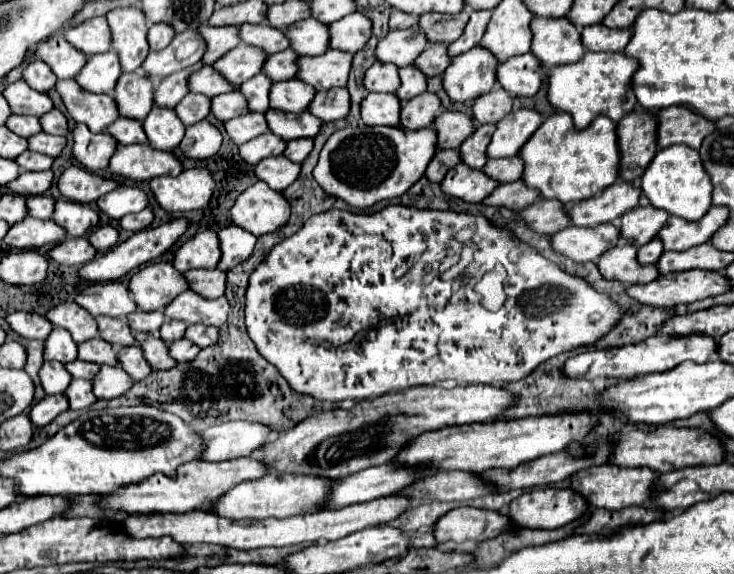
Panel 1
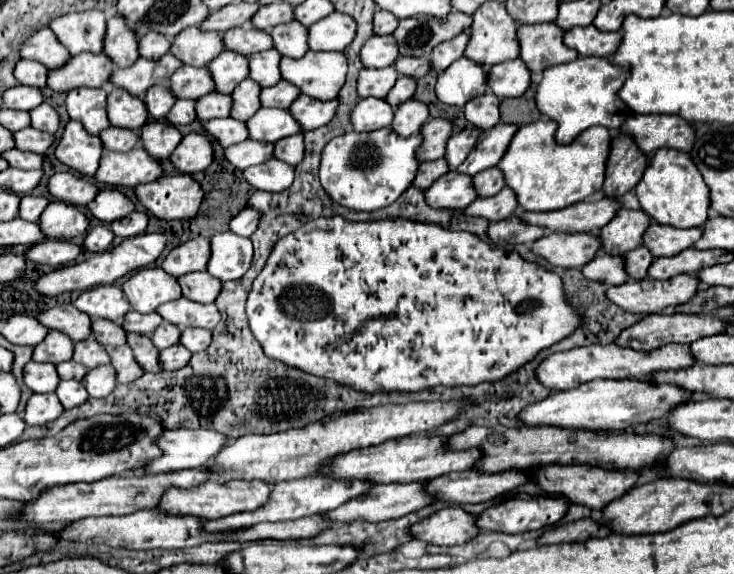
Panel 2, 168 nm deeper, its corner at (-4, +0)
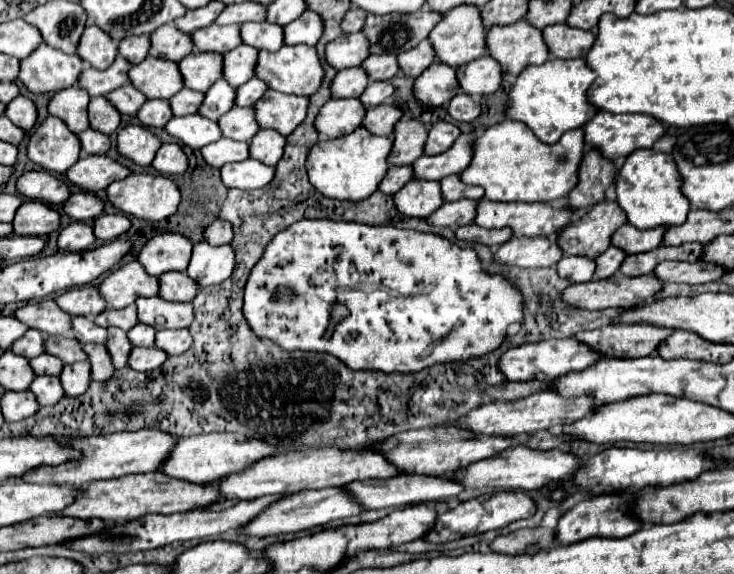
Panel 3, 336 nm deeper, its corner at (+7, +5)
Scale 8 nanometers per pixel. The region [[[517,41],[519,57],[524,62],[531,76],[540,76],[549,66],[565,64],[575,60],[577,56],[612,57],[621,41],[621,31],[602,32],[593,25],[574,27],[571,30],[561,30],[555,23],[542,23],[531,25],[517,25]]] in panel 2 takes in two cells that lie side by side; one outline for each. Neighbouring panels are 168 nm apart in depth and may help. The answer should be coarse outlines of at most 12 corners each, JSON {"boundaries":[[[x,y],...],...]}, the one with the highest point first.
{"boundaries":[[[555,23],[517,25],[531,76],[577,58]],[[593,25],[564,31],[564,45],[579,56],[612,57],[621,31]]]}

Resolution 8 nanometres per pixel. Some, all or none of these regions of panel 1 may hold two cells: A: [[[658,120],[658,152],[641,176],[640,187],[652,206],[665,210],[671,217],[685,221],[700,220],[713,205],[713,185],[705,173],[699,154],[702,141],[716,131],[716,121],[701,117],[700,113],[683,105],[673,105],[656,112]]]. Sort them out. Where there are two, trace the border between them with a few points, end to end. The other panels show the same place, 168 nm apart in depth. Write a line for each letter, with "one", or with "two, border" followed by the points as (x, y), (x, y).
A: two, border (659, 149), (673, 143), (680, 143), (698, 150)

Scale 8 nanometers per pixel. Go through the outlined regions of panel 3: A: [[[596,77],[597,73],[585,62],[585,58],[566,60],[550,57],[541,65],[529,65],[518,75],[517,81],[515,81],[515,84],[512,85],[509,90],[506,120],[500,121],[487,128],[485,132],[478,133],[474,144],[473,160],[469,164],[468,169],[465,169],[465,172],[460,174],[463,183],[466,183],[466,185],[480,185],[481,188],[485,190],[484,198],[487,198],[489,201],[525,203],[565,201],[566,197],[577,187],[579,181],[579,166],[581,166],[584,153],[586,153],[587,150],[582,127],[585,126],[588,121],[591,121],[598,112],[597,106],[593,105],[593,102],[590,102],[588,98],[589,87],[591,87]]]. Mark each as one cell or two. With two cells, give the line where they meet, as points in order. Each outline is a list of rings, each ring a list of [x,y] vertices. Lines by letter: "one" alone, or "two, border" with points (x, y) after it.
A: two, border (506, 118), (520, 120), (539, 140), (546, 143), (554, 142), (569, 129), (581, 128)

